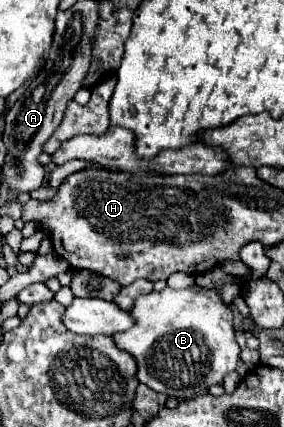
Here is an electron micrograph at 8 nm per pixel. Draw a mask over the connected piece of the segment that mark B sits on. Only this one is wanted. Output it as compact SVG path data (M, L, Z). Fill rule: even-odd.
M196 284L184 290L172 290L166 286L162 292L150 292L136 298L130 314L134 318L132 330L112 334L112 340L116 342L116 348L136 358L138 382L146 384L158 394L168 394L178 400L192 400L200 394L206 394L212 384L220 384L222 378L228 372L234 372L236 364L240 362L240 346L234 340L234 314L214 290Z

